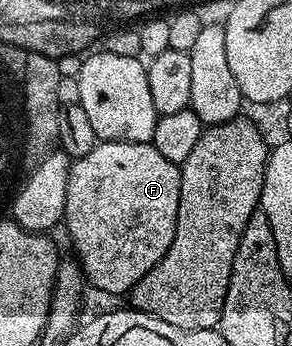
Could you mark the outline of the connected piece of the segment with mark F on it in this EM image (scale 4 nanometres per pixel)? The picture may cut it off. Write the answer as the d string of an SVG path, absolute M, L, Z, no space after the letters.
M106 140L98 142L85 156L78 156L72 161L69 170L69 181L67 182L67 206L65 207L65 219L63 228L69 231L69 240L73 243L75 259L81 266L81 271L85 274L85 279L90 285L93 284L101 292L110 292L111 295L117 296L120 292L125 294L132 293L133 287L167 254L171 242L175 238L175 226L177 225L177 215L179 214L179 194L181 193L181 170L178 164L163 158L159 150L150 142L140 144L139 142L123 142L122 140Z

